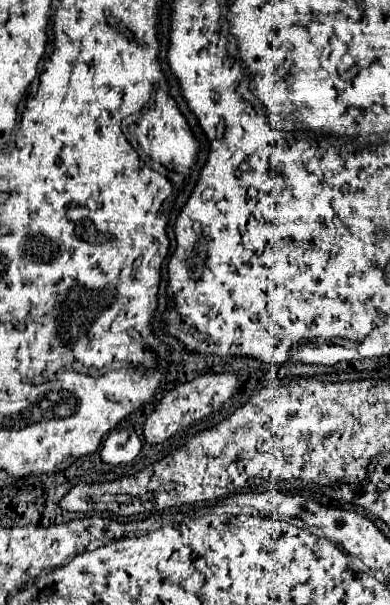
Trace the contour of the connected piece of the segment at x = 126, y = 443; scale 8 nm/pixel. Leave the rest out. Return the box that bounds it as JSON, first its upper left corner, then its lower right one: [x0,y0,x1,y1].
[101,428,142,465]

